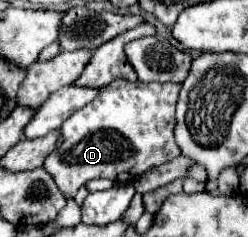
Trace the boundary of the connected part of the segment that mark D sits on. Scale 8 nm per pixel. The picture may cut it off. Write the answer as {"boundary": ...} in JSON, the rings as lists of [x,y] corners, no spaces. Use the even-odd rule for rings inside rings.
{"boundary":[[[116,79],[104,85],[92,103],[66,119],[60,127],[54,151],[42,165],[56,181],[62,195],[74,197],[86,181],[100,177],[130,183],[144,171],[178,157],[180,147],[174,141],[174,111],[180,87],[180,83],[132,83]]]}

